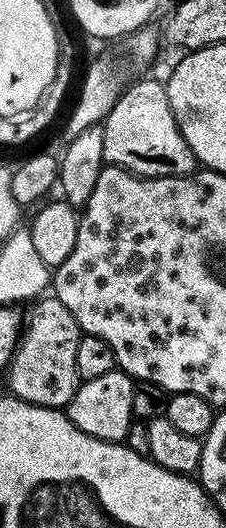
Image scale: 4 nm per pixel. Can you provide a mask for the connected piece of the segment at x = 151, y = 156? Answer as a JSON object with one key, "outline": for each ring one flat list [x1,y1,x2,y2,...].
{"outline":[[145,78,142,82,126,85,117,103,103,119,103,156,110,166,121,166,142,178,180,178,194,173,198,169,197,157,191,152,175,116,171,112,169,97,165,91,165,82,156,82,153,78]]}

